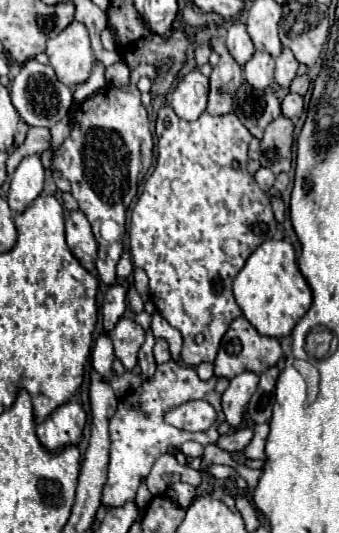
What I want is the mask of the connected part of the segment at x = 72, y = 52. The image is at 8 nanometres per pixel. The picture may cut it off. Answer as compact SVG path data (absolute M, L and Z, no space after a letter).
M72 21L62 33L46 43L46 55L60 83L74 89L88 81L94 65L88 31L82 23Z

